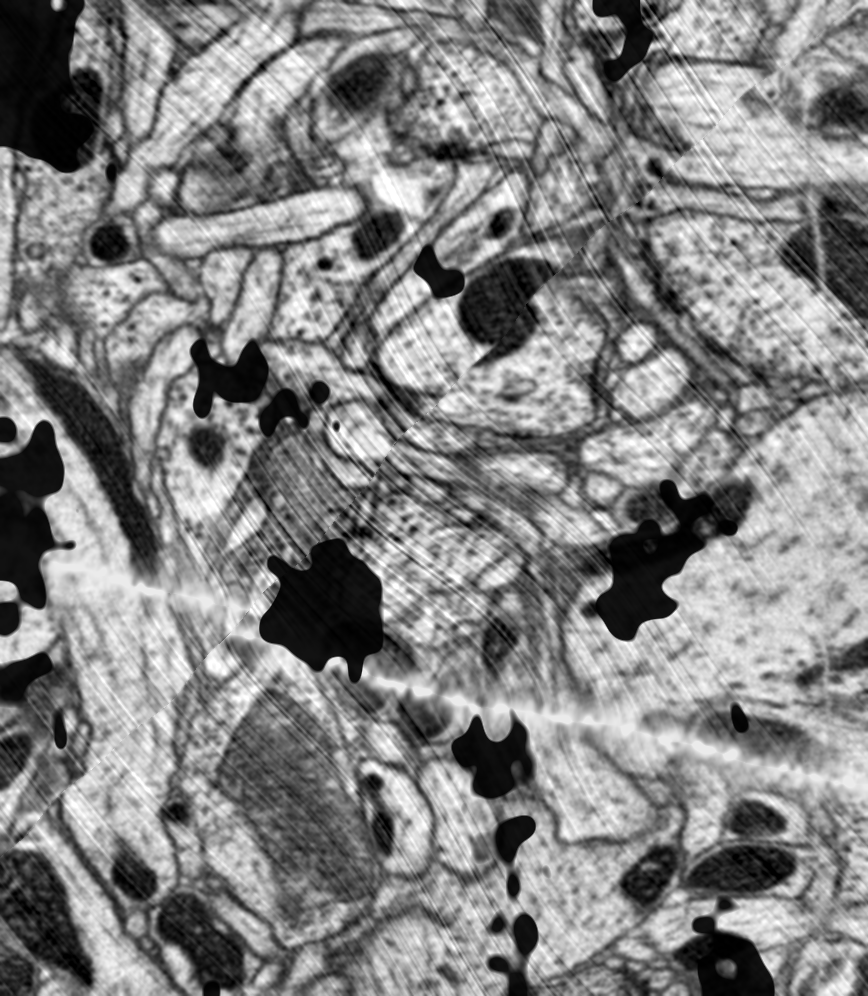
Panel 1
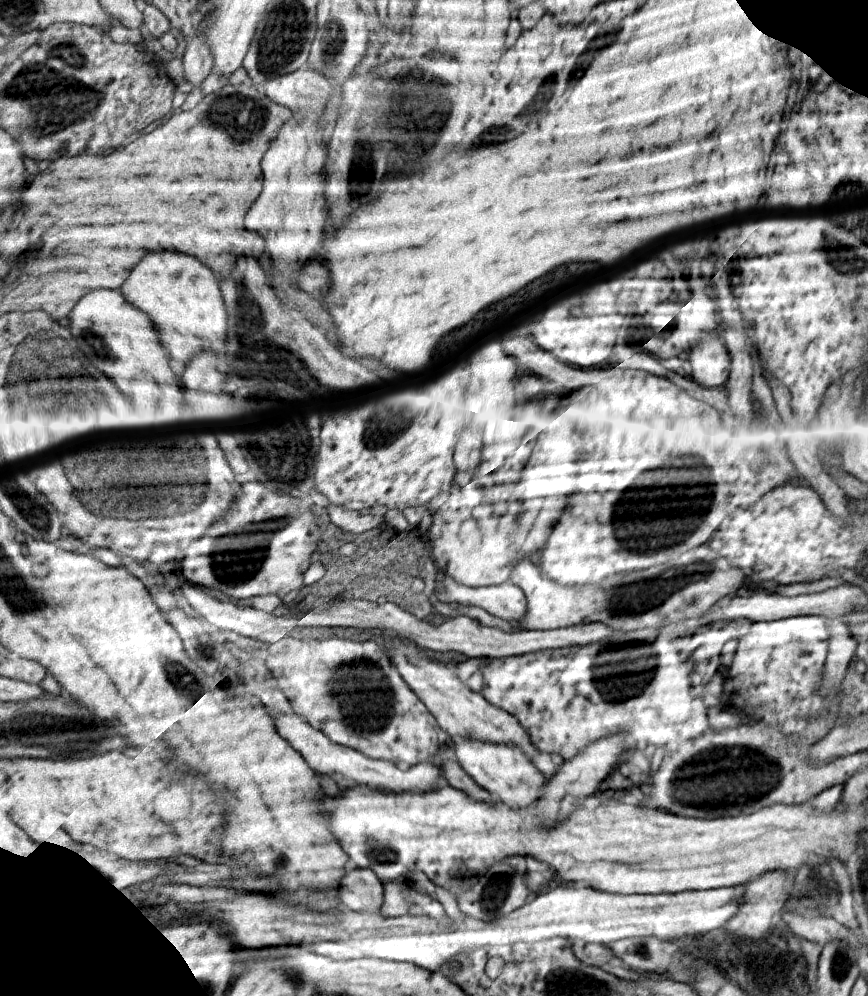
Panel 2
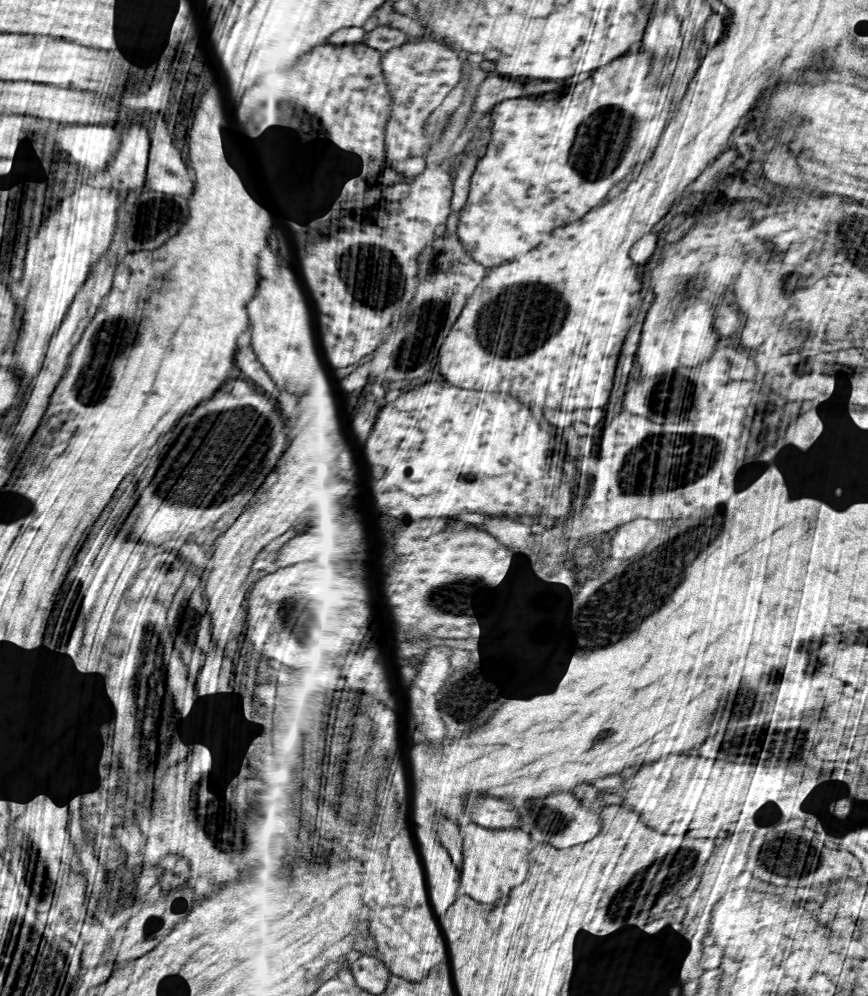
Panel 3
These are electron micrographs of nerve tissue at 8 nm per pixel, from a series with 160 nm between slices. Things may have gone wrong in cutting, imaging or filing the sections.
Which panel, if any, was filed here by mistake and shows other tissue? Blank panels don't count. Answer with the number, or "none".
none

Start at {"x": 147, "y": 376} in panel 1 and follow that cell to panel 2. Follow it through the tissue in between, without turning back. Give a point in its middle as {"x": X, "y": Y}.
{"x": 348, "y": 767}

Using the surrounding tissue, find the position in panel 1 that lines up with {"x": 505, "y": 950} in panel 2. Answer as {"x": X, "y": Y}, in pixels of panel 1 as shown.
{"x": 83, "y": 214}

